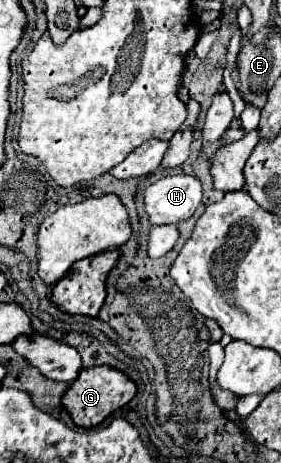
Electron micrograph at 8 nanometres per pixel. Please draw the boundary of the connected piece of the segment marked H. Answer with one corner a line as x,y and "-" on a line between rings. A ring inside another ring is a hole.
189,174
165,176
143,192
151,224
177,224
193,216
201,202
201,182

